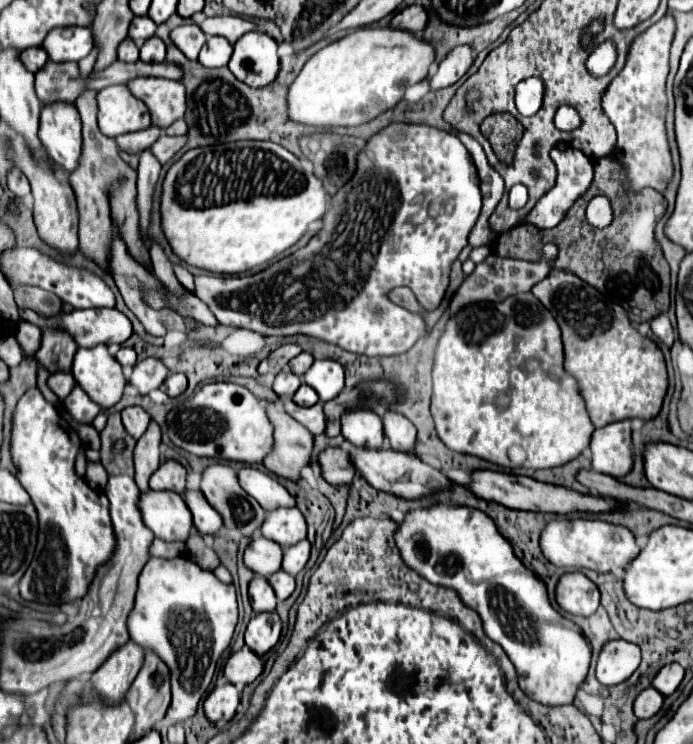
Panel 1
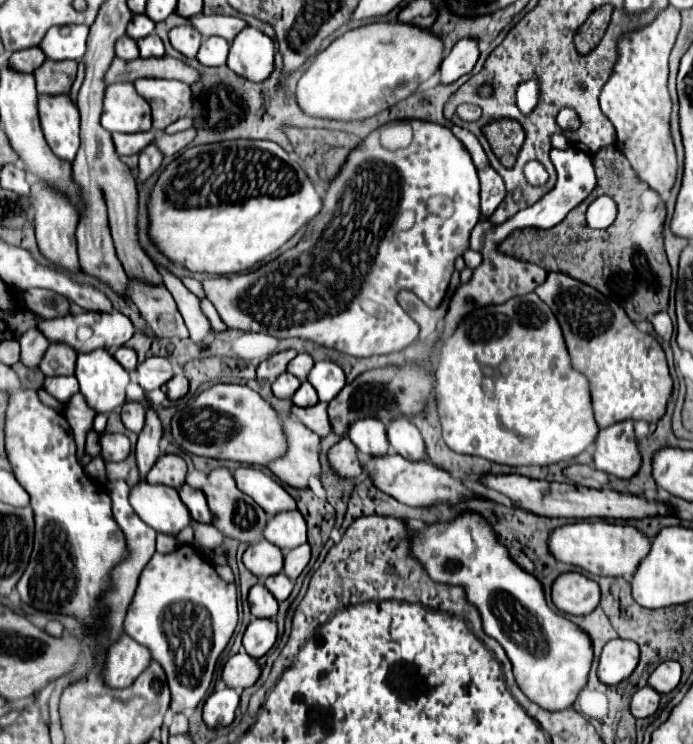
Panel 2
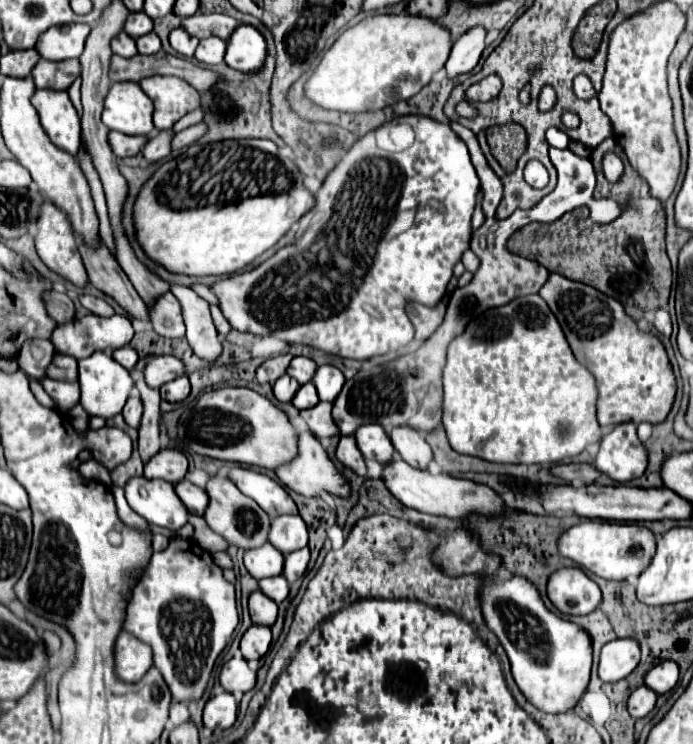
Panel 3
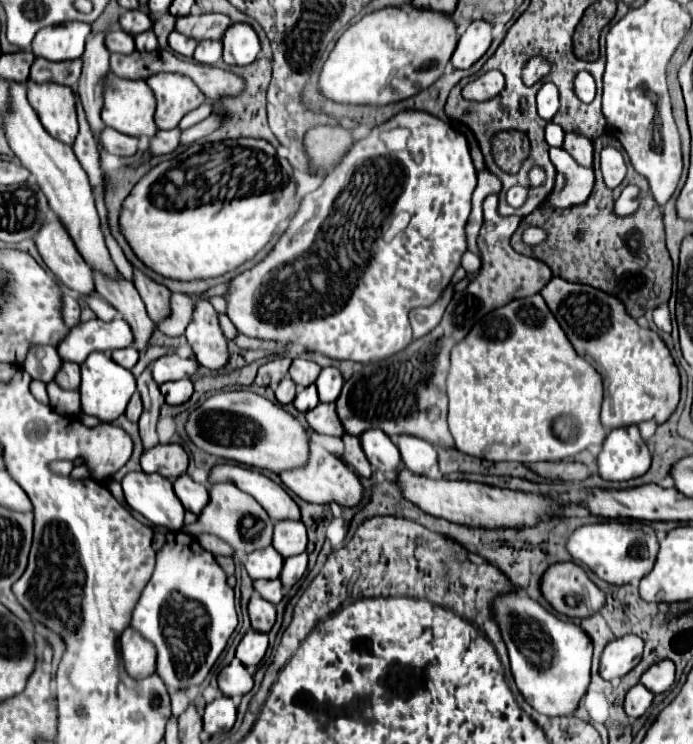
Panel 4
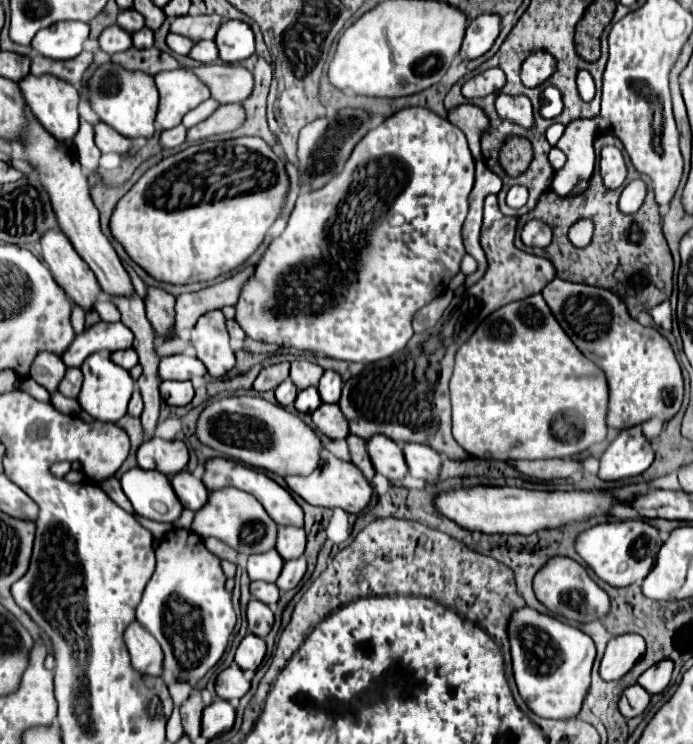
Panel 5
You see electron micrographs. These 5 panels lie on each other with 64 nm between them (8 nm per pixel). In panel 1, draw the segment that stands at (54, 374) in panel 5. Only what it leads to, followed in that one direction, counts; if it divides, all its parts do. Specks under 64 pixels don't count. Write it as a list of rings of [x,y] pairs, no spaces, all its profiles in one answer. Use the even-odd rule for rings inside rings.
[[[18,320],[18,330],[16,330],[16,340],[20,342],[20,346],[24,348],[26,354],[36,354],[38,350],[38,340],[40,340],[40,328],[30,324],[30,322],[24,322],[24,320]]]

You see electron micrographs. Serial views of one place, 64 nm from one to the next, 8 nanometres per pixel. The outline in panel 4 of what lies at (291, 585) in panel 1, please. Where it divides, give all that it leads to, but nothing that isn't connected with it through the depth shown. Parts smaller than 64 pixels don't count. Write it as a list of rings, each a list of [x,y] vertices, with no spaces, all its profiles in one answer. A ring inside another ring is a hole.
[[[276,578],[276,580],[256,580],[254,588],[260,592],[262,598],[270,600],[272,604],[278,604],[284,598],[284,586],[282,586],[280,578]]]

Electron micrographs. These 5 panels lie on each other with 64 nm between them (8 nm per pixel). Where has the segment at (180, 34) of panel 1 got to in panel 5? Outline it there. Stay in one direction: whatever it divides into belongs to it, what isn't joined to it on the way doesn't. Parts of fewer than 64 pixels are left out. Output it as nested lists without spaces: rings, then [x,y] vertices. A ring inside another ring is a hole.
[[[168,34],[166,44],[172,48],[172,52],[176,52],[176,54],[184,54],[184,56],[186,56],[186,54],[192,50],[192,46],[194,46],[194,42],[192,42],[190,38],[180,36],[180,34]]]

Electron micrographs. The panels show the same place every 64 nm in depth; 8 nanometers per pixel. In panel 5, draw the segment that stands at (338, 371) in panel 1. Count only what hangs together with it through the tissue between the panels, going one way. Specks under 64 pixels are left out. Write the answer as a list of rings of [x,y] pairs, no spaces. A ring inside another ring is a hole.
[[[326,370],[320,378],[320,384],[318,384],[318,392],[320,392],[320,398],[322,402],[328,402],[328,404],[334,404],[340,400],[340,392],[342,392],[342,378],[338,372],[334,370]]]

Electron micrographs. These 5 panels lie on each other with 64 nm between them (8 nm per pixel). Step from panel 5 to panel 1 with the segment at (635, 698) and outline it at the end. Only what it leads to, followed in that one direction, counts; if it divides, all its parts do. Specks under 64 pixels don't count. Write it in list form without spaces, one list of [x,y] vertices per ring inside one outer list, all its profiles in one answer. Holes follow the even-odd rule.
[[[646,688],[638,694],[636,702],[634,702],[634,714],[642,720],[642,718],[652,718],[664,704],[664,696],[656,690],[656,688]]]

